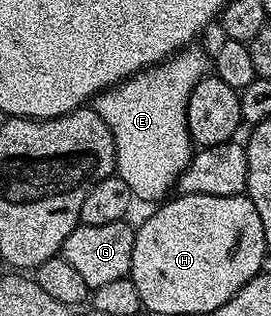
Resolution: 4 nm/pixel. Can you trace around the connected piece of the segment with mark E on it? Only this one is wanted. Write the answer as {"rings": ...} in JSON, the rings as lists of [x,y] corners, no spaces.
{"rings":[[[198,48],[181,49],[167,61],[159,61],[135,77],[99,93],[92,102],[100,119],[108,123],[108,131],[112,131],[116,143],[116,175],[128,183],[139,202],[161,202],[177,186],[178,176],[190,162],[188,101],[200,79],[212,69],[208,53]]]}

